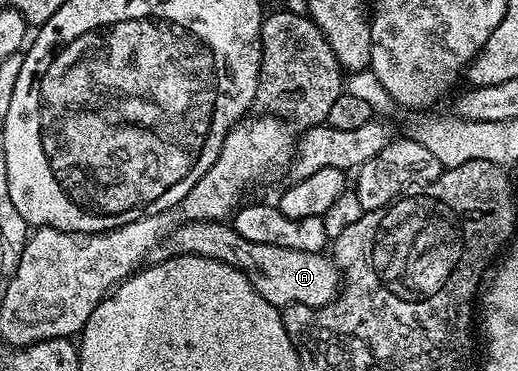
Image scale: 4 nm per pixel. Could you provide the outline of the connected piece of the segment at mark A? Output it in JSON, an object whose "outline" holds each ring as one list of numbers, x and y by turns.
{"outline":[[195,220,172,231,151,254,153,261,172,256,214,258,234,266,274,307,283,310,288,304,321,308,335,300,341,287,340,270,331,255,306,250,286,250,286,246,266,246,266,242,250,242,242,238,231,223,224,220]]}

